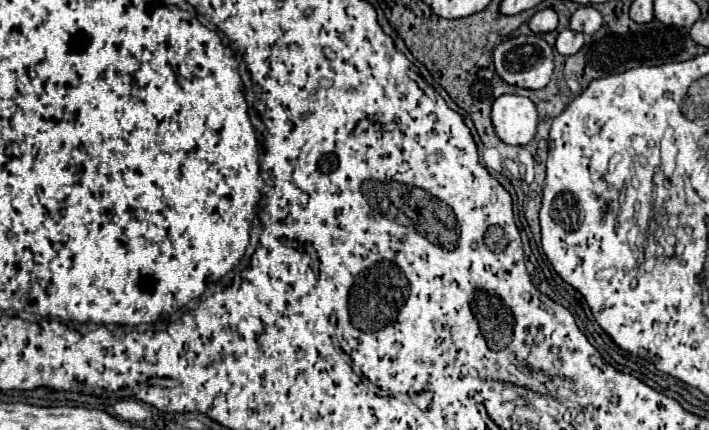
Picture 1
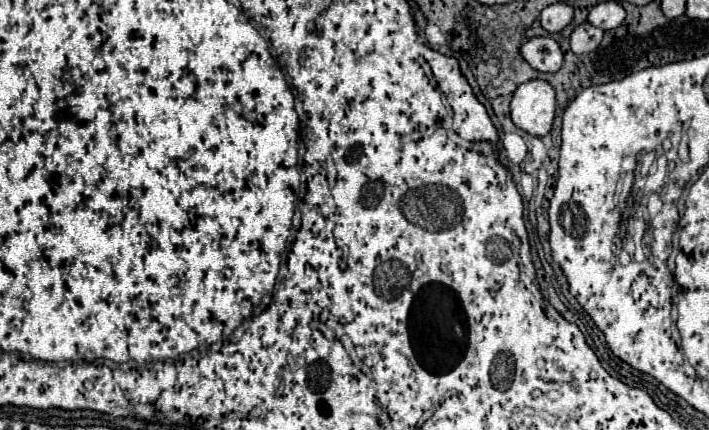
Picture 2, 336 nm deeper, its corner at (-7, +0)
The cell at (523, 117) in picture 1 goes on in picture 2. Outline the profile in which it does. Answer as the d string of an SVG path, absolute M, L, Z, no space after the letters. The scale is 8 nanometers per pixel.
M534 79L522 83L510 101L510 115L516 127L532 137L544 137L552 129L554 121L554 89L548 81Z

